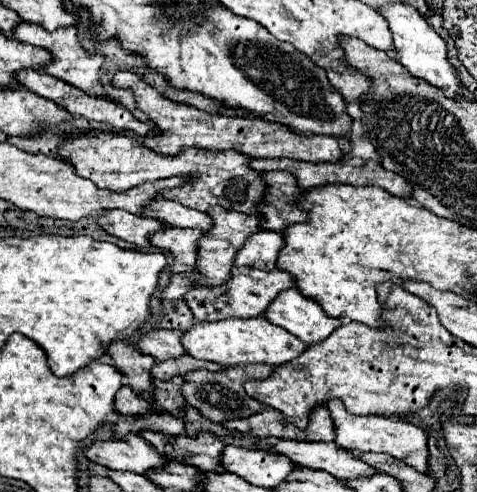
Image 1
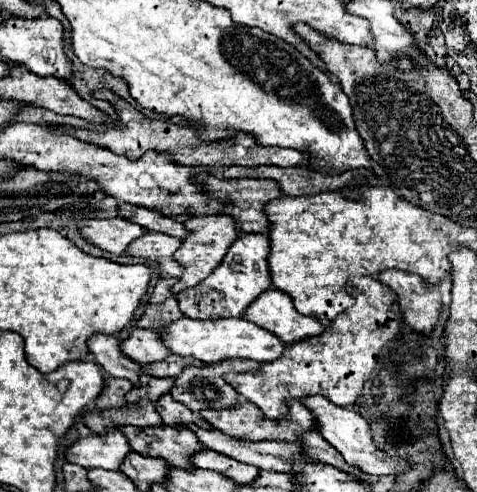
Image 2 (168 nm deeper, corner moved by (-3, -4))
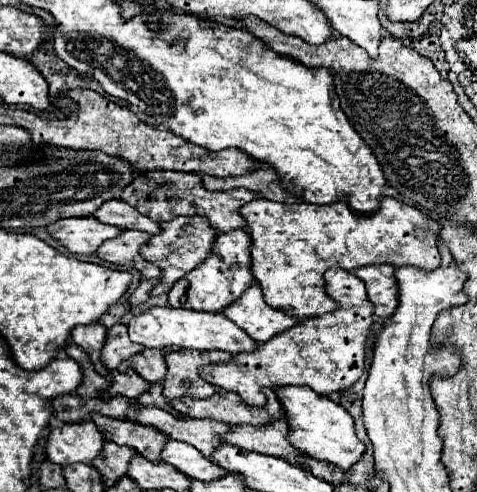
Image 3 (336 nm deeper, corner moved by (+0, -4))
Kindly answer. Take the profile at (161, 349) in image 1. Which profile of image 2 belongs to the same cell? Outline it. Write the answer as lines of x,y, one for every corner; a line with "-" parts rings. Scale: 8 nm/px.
133,329
133,333
121,343
121,351
139,365
161,361
169,353
165,343
161,343
159,335
151,329

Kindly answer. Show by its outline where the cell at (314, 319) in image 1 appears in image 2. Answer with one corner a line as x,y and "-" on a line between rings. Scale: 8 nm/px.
275,287
261,293
261,297
257,297
249,309
245,309
245,319
275,333
287,345
323,331
323,325
317,319
297,313
293,301

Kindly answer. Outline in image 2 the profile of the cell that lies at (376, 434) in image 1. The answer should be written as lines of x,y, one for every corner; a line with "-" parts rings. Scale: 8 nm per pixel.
317,395
305,397
305,399
301,399
301,403
305,407
309,407
309,411
313,413
315,429
321,433
321,437
329,445
333,445
351,467
355,467
355,469
359,469
359,471
363,471
367,475
397,475
397,473
409,469
405,459
401,459
401,457
387,457
385,453
375,449
373,439
371,439
371,427
355,409
337,407
337,405
329,403
329,399
317,397

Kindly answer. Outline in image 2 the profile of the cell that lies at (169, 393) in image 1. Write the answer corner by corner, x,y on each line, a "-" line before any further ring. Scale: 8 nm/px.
141,375
141,383
137,387
137,395
147,397
151,401
157,401
161,395
169,393
169,389
173,387
175,379
157,379
157,377
149,377
149,375

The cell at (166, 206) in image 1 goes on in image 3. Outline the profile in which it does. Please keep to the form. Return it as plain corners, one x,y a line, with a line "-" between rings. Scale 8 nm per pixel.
120,199
106,201
94,213
94,217
100,219
102,223
110,223
110,225
116,225
120,229
136,229
136,231
146,231
150,235
156,235
162,231
162,227
156,221
152,221
150,217
144,217
132,205
120,201

